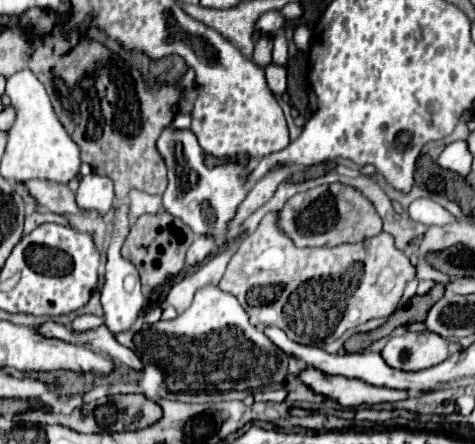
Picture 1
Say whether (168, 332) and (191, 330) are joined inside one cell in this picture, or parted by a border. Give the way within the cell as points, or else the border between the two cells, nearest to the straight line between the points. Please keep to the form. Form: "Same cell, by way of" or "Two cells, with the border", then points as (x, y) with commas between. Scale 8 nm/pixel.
Same cell, by way of (179, 330)

